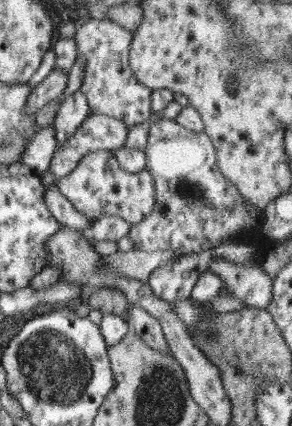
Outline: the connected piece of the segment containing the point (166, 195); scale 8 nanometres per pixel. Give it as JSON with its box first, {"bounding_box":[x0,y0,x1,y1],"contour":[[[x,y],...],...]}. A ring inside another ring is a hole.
{"bounding_box":[127,118,274,266],"contour":[[[161,118],[149,126],[145,152],[146,170],[157,183],[157,203],[149,216],[138,224],[132,224],[127,231],[133,241],[133,249],[191,254],[217,247],[227,240],[240,241],[256,246],[251,260],[241,266],[257,266],[261,262],[265,252],[274,244],[263,234],[263,212],[249,207],[234,182],[221,173],[217,149],[207,134],[193,133],[175,120]]]}

